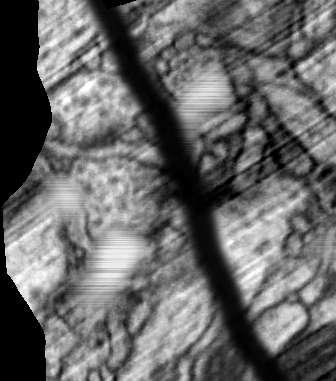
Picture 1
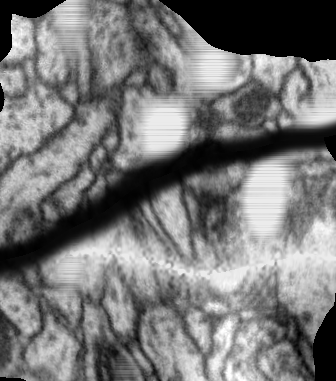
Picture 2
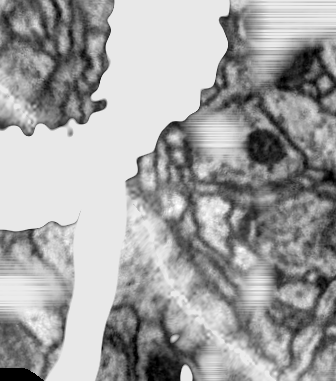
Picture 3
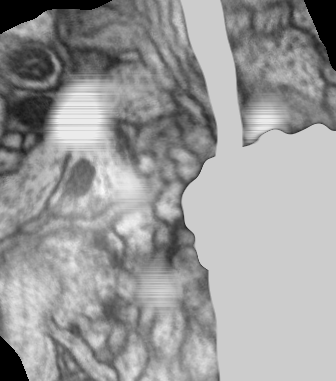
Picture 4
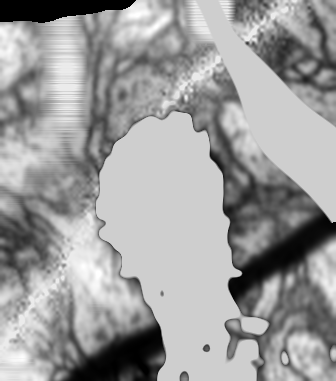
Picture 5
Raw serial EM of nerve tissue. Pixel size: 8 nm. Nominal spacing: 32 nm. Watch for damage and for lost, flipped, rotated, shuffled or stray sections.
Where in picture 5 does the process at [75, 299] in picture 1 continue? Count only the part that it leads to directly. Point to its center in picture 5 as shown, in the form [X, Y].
[273, 367]

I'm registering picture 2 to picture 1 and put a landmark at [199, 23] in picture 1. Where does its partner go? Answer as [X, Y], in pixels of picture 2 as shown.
[144, 55]

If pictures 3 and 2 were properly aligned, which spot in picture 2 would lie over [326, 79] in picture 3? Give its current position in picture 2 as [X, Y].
[287, 117]

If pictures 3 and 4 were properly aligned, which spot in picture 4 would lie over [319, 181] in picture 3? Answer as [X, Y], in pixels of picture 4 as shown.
[32, 233]

